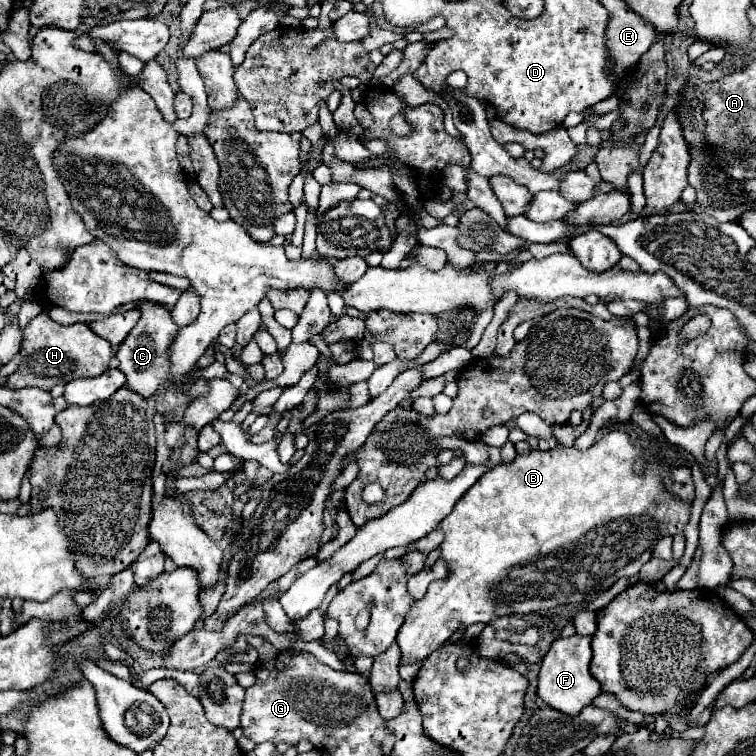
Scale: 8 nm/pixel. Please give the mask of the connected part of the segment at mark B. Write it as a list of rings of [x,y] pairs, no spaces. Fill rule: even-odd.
[[[612,430],[610,434],[602,436],[598,442],[594,442],[588,450],[576,450],[576,448],[562,448],[562,450],[532,450],[526,456],[516,456],[516,460],[512,464],[498,464],[492,466],[454,506],[452,514],[446,516],[440,522],[440,528],[444,530],[444,540],[440,544],[440,558],[444,560],[444,564],[448,566],[448,576],[444,580],[436,580],[432,582],[432,586],[428,588],[426,596],[422,600],[412,602],[410,612],[406,614],[406,620],[396,636],[396,642],[400,644],[402,650],[402,662],[412,662],[412,660],[424,660],[428,658],[432,652],[436,652],[448,638],[452,638],[462,626],[470,626],[476,622],[484,622],[488,624],[492,618],[500,618],[500,616],[512,616],[512,614],[528,614],[528,612],[540,612],[540,610],[550,610],[556,606],[564,606],[564,604],[580,604],[582,600],[588,598],[588,594],[596,594],[596,592],[604,592],[608,590],[616,580],[620,578],[628,578],[640,572],[642,564],[646,564],[650,560],[650,554],[658,542],[658,536],[674,536],[680,534],[684,530],[684,526],[688,524],[688,516],[690,516],[690,502],[684,502],[680,498],[676,498],[674,494],[668,494],[668,490],[664,488],[662,476],[658,474],[662,466],[668,466],[662,456],[650,448],[646,450],[638,450],[638,442],[634,442],[626,432],[622,430]],[[638,452],[642,452],[648,460],[646,464],[646,474],[644,476],[636,476],[632,472],[632,464],[638,458]]]

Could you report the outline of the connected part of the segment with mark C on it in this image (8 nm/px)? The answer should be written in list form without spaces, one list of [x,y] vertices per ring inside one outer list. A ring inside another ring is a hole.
[[[142,302],[138,308],[142,310],[138,326],[134,326],[128,338],[120,344],[116,356],[120,360],[120,370],[124,370],[126,374],[126,388],[144,398],[150,398],[158,390],[158,386],[162,386],[164,380],[168,378],[168,370],[170,370],[168,350],[172,338],[178,332],[178,326],[172,322],[172,316],[166,306]]]

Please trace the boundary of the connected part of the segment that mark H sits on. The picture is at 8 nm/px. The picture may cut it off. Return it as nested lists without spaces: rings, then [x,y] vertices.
[[[40,312],[36,318],[28,322],[24,328],[24,342],[26,350],[26,364],[24,370],[16,370],[12,376],[8,376],[6,386],[8,388],[42,388],[50,390],[56,384],[68,384],[74,378],[92,378],[100,376],[110,366],[112,358],[112,344],[98,334],[90,330],[88,324],[72,324],[62,326],[54,322],[46,312]]]

